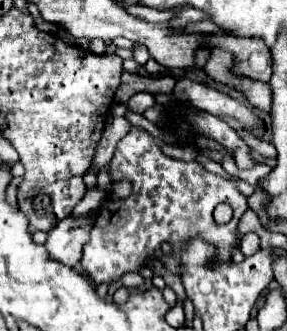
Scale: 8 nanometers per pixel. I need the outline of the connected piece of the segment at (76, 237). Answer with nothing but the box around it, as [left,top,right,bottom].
[45,217,89,269]

